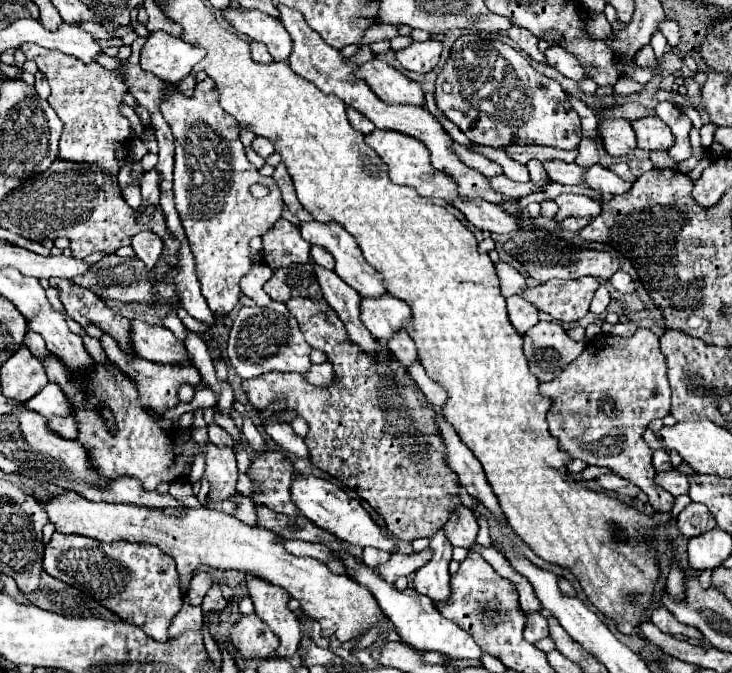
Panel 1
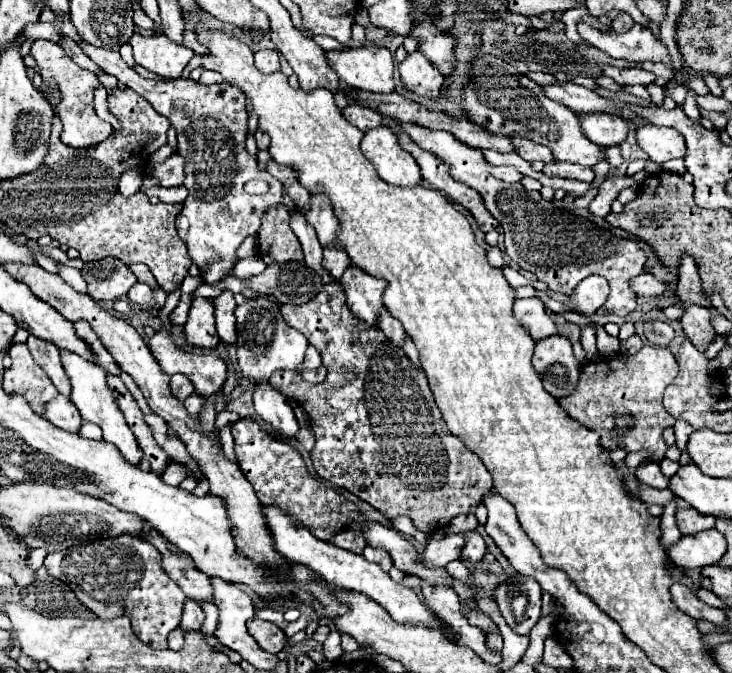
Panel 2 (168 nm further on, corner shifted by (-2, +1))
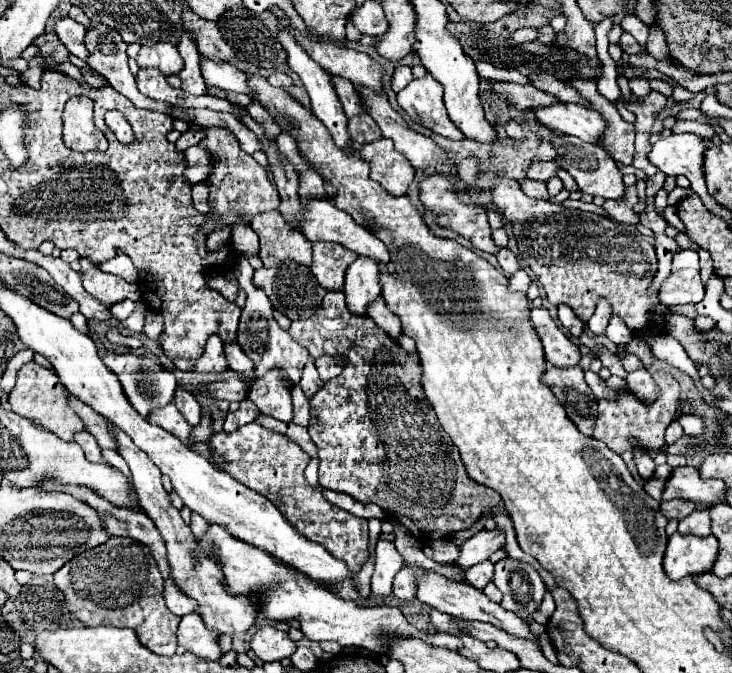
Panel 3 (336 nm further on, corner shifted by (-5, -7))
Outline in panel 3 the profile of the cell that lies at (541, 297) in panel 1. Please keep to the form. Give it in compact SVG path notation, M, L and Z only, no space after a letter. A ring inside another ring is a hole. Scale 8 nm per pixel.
M599 301L599 307L595 309L595 315L587 321L587 327L593 335L605 335L605 327L609 323L611 309L607 307L607 301Z

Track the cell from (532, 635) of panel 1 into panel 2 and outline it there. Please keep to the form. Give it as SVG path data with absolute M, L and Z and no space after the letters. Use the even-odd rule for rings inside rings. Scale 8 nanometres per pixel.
M510 577L496 589L496 601L502 617L518 635L528 635L542 615L542 589L532 577Z

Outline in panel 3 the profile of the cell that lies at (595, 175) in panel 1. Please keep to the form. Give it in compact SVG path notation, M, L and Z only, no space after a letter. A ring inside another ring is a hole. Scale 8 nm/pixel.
M539 161L539 163L531 163L527 169L525 169L525 175L527 179L533 179L533 181L549 181L553 175L555 175L555 163L553 161Z

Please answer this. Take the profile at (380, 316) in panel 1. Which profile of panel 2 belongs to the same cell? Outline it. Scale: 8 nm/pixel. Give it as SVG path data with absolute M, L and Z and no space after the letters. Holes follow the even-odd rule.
M350 265L340 277L342 287L346 287L346 299L350 311L370 327L376 327L378 313L384 307L382 295L388 283L364 273L360 267Z

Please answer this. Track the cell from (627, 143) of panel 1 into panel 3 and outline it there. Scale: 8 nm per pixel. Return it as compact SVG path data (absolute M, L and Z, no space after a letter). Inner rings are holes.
M553 103L535 107L535 119L561 135L573 135L587 143L597 143L605 131L605 121L593 109L577 103Z

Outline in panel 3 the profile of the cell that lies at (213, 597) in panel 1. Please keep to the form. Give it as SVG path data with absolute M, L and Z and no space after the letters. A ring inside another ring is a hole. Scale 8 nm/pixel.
M45 479L43 483L39 483L39 487L45 489L45 491L65 491L65 493L73 495L75 499L83 501L85 505L89 505L91 509L95 509L95 511L99 513L99 517L105 521L105 529L107 529L107 533L109 533L111 537L131 537L131 539L137 539L137 541L149 545L149 547L151 547L151 553L155 555L155 561L157 561L157 565L159 565L161 575L163 575L165 579L171 577L171 569L169 569L169 563L167 563L167 553L165 553L163 537L159 535L159 531L155 529L153 521L151 521L143 511L135 511L135 509L129 509L129 507L117 507L117 505L113 505L113 503L107 501L107 499L103 499L99 493L95 493L93 489L89 489L89 487L85 487L85 485L65 485L65 483L59 483L59 481L53 481L53 479Z

